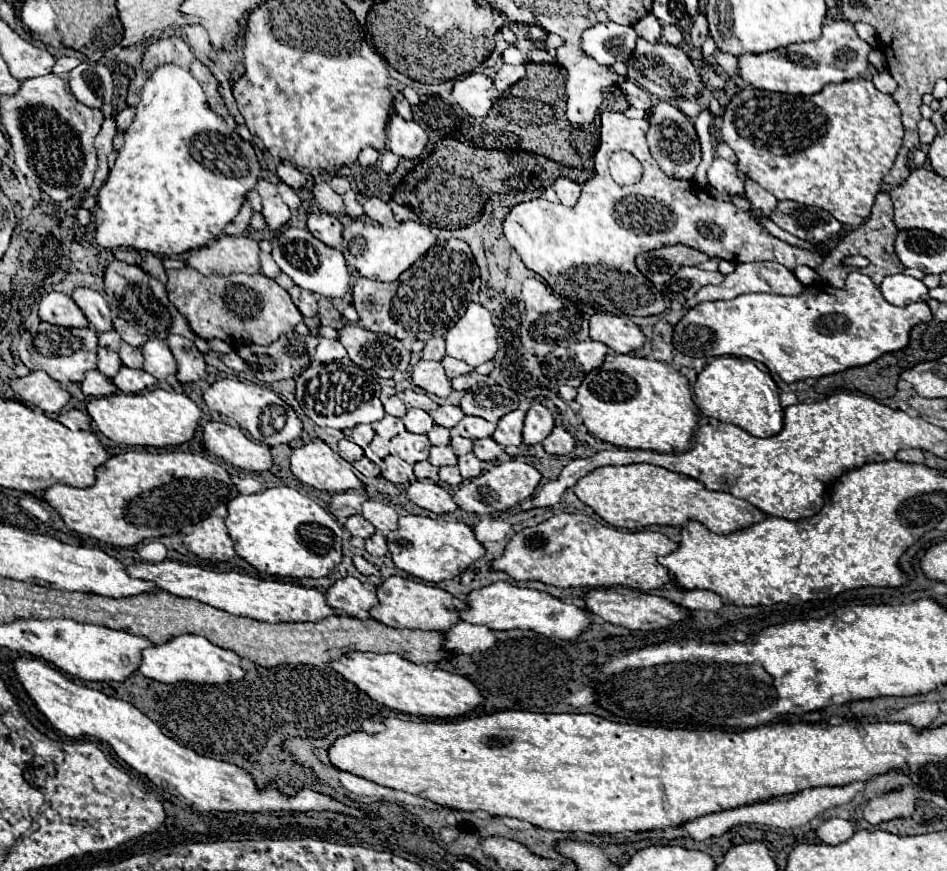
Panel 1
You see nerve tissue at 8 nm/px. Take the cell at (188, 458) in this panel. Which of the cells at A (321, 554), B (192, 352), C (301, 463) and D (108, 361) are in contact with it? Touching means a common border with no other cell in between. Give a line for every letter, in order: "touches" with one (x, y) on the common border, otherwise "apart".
A: touches (227, 504)
B: apart
C: apart
D: apart

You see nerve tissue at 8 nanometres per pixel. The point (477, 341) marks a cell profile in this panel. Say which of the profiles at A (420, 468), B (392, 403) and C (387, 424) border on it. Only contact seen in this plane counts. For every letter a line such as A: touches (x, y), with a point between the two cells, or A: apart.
A: apart
B: apart
C: apart

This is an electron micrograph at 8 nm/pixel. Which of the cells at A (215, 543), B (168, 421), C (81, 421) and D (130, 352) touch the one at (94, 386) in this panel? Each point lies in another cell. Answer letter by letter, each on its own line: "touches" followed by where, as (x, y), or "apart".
A: apart
B: touches (104, 395)
C: apart
D: apart

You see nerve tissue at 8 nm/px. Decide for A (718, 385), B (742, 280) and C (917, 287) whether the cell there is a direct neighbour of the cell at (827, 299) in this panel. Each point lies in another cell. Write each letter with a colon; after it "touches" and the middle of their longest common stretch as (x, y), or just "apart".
A: touches (738, 356)
B: touches (746, 293)
C: touches (897, 305)

